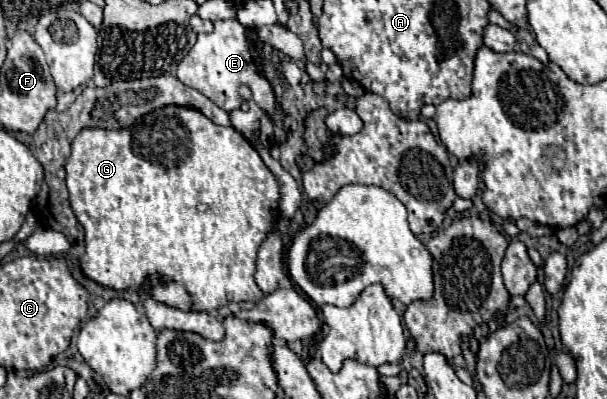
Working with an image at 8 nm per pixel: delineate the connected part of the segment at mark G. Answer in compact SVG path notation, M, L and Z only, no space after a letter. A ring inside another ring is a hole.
M162 106L154 112L138 118L128 128L118 130L106 130L106 128L84 128L72 142L72 152L66 162L66 184L70 190L70 208L74 210L78 222L84 228L84 254L80 256L80 270L86 278L94 280L96 284L112 290L136 290L138 294L148 294L156 302L178 308L178 310L192 310L192 312L214 312L226 304L246 302L246 300L260 300L262 292L258 292L258 286L254 282L254 260L258 246L274 226L274 220L278 216L278 198L280 190L276 184L276 178L262 162L256 148L234 128L224 128L208 120L202 112L188 106ZM158 274L160 280L156 284L150 284L148 280Z

